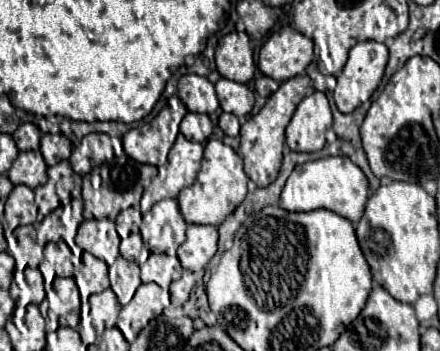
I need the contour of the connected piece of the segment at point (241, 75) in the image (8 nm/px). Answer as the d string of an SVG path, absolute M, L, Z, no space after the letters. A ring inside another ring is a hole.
M244 32L225 35L215 51L215 63L221 77L247 83L255 73L254 50L250 37Z

